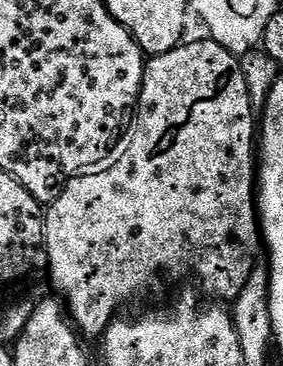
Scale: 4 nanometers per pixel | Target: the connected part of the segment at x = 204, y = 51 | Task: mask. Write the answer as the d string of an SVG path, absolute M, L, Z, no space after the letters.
M213 40L196 44L182 43L181 46L172 48L168 52L153 55L146 62L146 71L142 77L142 87L138 93L138 105L132 114L132 122L133 118L134 127L130 130L126 151L105 168L83 172L78 177L70 179L57 200L49 203L44 210L46 261L50 282L59 290L55 291L60 295L79 335L87 339L88 337L94 340L101 339L121 311L118 309L125 302L140 297L149 286L156 285L158 274L199 274L202 277L203 291L211 290L223 298L219 298L223 303L233 303L234 299L240 296L244 284L248 284L248 276L252 276L254 267L259 265L258 253L263 253L264 250L256 205L256 107L250 101L248 84L244 80L239 55L228 52L220 43Z

